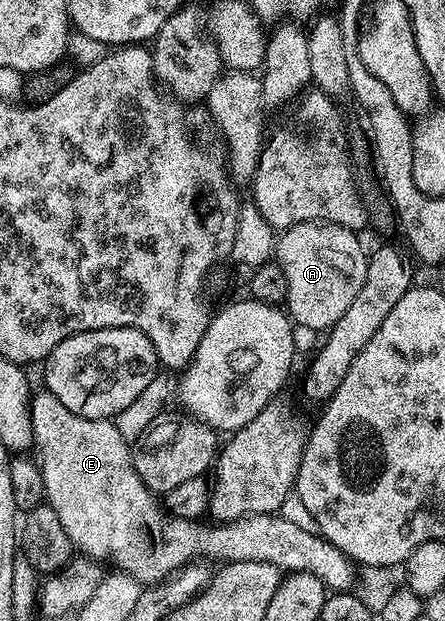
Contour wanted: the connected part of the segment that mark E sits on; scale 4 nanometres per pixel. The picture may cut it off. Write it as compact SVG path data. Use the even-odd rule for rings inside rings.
M45 389L35 390L30 396L30 417L32 419L32 433L34 434L33 450L38 451L36 454L36 462L42 468L42 476L44 477L44 489L46 490L45 502L49 503L52 509L56 509L56 517L60 517L60 525L64 525L64 533L68 533L68 541L71 548L75 552L81 553L85 558L97 561L99 564L107 565L119 571L127 571L132 577L136 577L136 581L143 585L153 585L162 582L172 574L173 571L180 570L187 563L197 560L201 557L203 560L219 559L218 563L225 565L227 563L235 563L236 561L264 561L268 565L276 565L279 571L283 573L293 573L295 571L303 571L304 573L312 573L316 577L320 577L320 581L331 592L350 591L356 583L356 564L353 559L349 559L344 552L336 549L336 545L332 545L321 535L301 530L299 526L292 525L286 521L282 515L275 513L272 515L250 515L246 519L237 519L231 523L214 523L205 527L205 522L191 521L188 519L177 519L175 515L170 514L165 506L160 502L159 496L153 491L149 491L144 485L144 481L140 481L138 469L135 460L132 458L132 447L127 439L120 437L117 426L109 419L89 419L88 417L80 417L76 413L72 413L68 409L64 409L64 405L60 405L60 401L56 401L56 397L52 392Z

